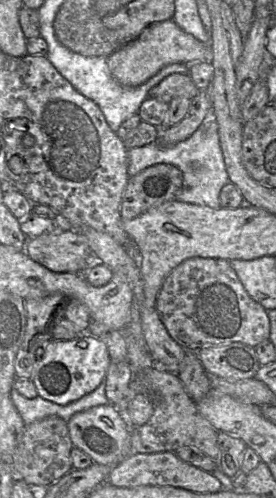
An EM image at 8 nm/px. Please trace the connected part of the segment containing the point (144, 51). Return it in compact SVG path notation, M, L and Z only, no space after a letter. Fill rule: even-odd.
M171 19L154 23L144 29L136 39L112 53L107 58L107 63L113 78L118 83L136 87L145 83L165 66L174 63L211 62L211 57L210 44L205 44L186 33Z

